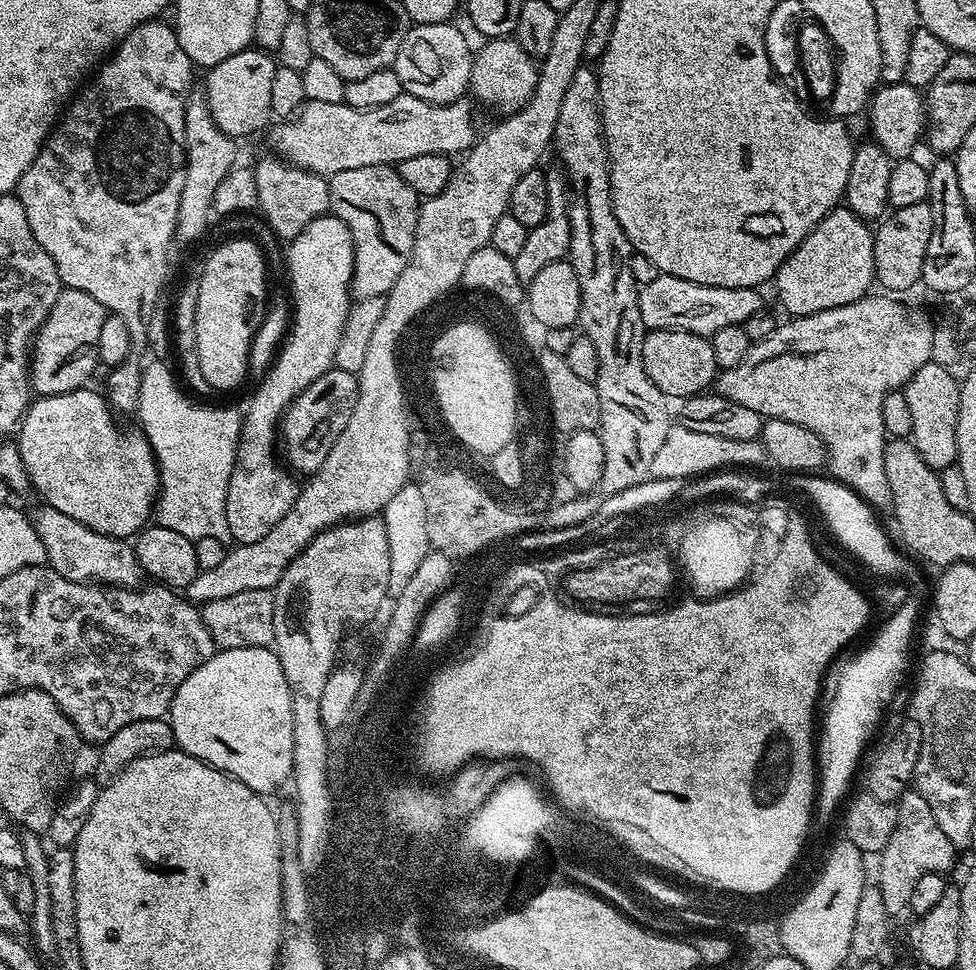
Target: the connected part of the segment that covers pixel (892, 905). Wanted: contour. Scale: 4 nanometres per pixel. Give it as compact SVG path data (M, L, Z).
M908 790L901 795L895 805L896 825L890 834L890 842L886 842L883 852L879 853L880 880L878 886L882 890L882 898L886 901L889 917L896 918L899 912L908 912L910 890L914 890L914 882L922 878L922 874L931 872L951 873L956 864L958 849L942 834L938 822L934 822L934 814L919 792Z

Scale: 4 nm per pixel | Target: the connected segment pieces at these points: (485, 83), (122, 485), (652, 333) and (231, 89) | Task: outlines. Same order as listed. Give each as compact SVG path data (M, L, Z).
M492 38L472 57L472 83L470 92L477 101L489 104L500 111L501 117L511 116L514 112L521 112L530 102L540 80L538 64L533 53L522 50L515 38Z
M85 386L66 394L39 397L25 411L18 428L20 457L32 479L32 488L44 495L43 503L47 507L70 514L70 518L95 532L132 538L149 523L148 515L151 512L153 515L158 504L158 493L162 487L156 454L143 431L119 432L112 421L113 409L106 403L105 397L90 389Z
M654 328L645 331L638 344L638 355L648 380L668 398L697 395L705 391L718 375L711 339L695 336L693 332L683 332L681 328Z
M249 46L244 51L226 58L226 62L218 62L207 69L208 81L202 85L202 91L214 122L227 136L252 136L264 127L269 127L268 119L273 119L274 116L270 102L270 86L274 82L278 64L273 57L272 61L268 56L271 55L267 51Z

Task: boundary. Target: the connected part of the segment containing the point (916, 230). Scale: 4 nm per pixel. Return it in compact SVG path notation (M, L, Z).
M926 202L902 206L895 209L880 226L880 229L878 227L875 229L872 238L876 267L874 280L877 285L881 284L884 287L881 289L892 294L901 294L900 292L906 291L907 288L921 283L926 246L930 243L930 230L934 230L934 214L930 214L930 206Z

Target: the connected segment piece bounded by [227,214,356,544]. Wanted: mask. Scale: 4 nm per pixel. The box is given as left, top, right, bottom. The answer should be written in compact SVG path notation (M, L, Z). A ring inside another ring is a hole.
M334 214L320 216L306 226L306 230L302 235L296 237L287 245L288 248L288 276L292 279L292 300L296 303L296 317L292 320L292 333L288 336L288 341L284 344L284 349L280 352L280 357L272 364L272 369L268 372L268 377L261 382L256 388L256 393L248 400L248 409L245 407L242 412L242 423L240 425L240 445L236 447L236 465L232 467L230 474L230 482L228 483L228 527L233 537L242 544L249 544L250 542L258 542L258 538L266 538L266 534L270 534L270 530L274 530L282 518L286 518L286 514L291 508L296 505L296 497L298 495L298 487L296 488L296 480L292 476L287 476L282 469L276 465L276 460L272 457L272 431L277 431L278 425L281 423L282 417L286 410L291 407L292 403L297 400L299 396L306 391L312 383L318 378L322 378L324 374L329 372L336 363L336 351L338 350L338 342L344 333L344 327L348 321L350 313L350 303L348 304L348 292L350 296L350 289L352 288L352 271L356 268L356 247L352 241L350 230L346 226L346 222L342 222Z

